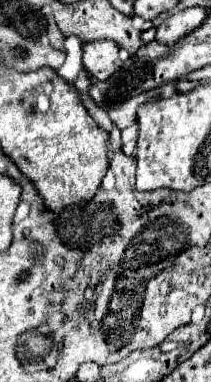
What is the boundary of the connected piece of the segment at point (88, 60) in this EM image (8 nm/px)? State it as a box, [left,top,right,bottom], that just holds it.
[82,41,122,81]

